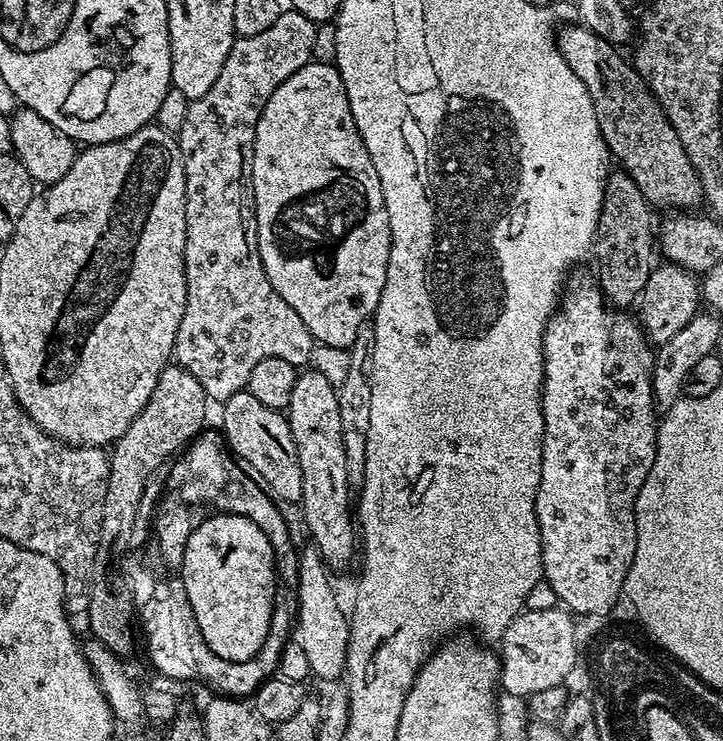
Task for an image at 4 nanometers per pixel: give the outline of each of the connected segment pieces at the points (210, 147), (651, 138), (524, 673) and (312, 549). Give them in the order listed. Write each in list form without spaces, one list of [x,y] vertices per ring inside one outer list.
[[[291,10],[281,11],[279,18],[274,21],[274,26],[262,30],[262,34],[250,34],[236,39],[230,54],[226,54],[226,62],[222,62],[222,74],[218,74],[214,86],[202,94],[202,98],[191,101],[186,110],[186,122],[182,122],[182,130],[178,134],[180,141],[180,153],[182,154],[182,166],[184,167],[184,177],[186,178],[186,250],[184,251],[184,265],[186,266],[186,314],[182,314],[182,322],[178,326],[176,335],[176,351],[174,353],[175,363],[181,368],[185,368],[198,382],[202,382],[202,390],[207,394],[209,401],[223,402],[229,400],[234,394],[245,391],[250,382],[250,374],[262,358],[283,358],[297,366],[304,366],[311,361],[314,341],[310,330],[306,330],[306,322],[298,318],[298,314],[270,286],[270,278],[266,278],[266,270],[262,266],[262,258],[258,250],[258,238],[256,237],[256,203],[252,197],[252,159],[254,158],[254,138],[256,137],[256,127],[258,118],[270,102],[270,94],[290,78],[302,66],[306,66],[312,60],[312,51],[314,50],[314,34],[316,33],[316,24],[306,14],[298,14]]]
[[[583,26],[561,27],[558,43],[570,70],[582,78],[582,86],[586,86],[594,102],[594,118],[598,118],[598,130],[602,130],[611,159],[615,163],[617,160],[616,164],[628,172],[652,206],[661,204],[668,208],[664,210],[695,209],[692,207],[699,205],[704,195],[700,176],[686,156],[682,138],[678,138],[656,101],[656,95],[648,89],[648,83],[636,73],[635,67],[624,61],[620,53],[623,51]]]
[[[557,606],[548,610],[524,610],[521,616],[516,616],[504,628],[500,636],[500,682],[499,687],[509,692],[512,698],[527,698],[530,694],[538,694],[538,690],[547,690],[550,686],[562,684],[578,661],[575,630],[577,621],[573,613]]]
[[[305,543],[299,549],[300,561],[296,571],[296,597],[300,605],[296,611],[294,639],[302,646],[306,659],[310,661],[310,670],[315,679],[336,680],[345,675],[348,643],[350,642],[349,617],[340,609],[340,600],[332,589],[330,569],[325,564],[315,544]]]

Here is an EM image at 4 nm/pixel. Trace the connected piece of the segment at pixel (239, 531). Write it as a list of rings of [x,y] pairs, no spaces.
[[[212,514],[209,520],[201,519],[188,536],[184,560],[178,565],[178,578],[184,583],[186,598],[190,598],[198,630],[208,649],[218,654],[218,658],[235,664],[254,658],[268,637],[278,587],[276,558],[266,534],[262,534],[262,530],[258,530],[258,526],[245,516]]]

